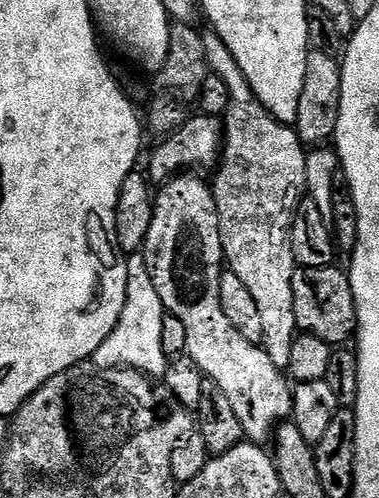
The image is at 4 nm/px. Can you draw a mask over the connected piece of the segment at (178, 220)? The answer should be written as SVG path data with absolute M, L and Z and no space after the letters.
M182 173L180 175L174 175L168 183L164 184L156 192L153 200L153 220L151 221L151 229L147 233L147 241L143 248L143 254L146 259L147 269L150 271L151 279L155 283L155 290L159 293L159 298L165 306L166 312L175 317L179 317L179 321L183 321L183 325L187 329L187 345L185 346L185 351L187 352L188 358L193 359L195 365L199 365L199 369L205 374L206 380L213 382L219 389L223 389L223 394L227 397L227 401L231 401L231 409L235 409L235 417L239 417L239 425L243 425L245 439L251 443L265 445L272 440L277 428L292 416L293 389L286 372L282 368L277 367L275 361L271 361L271 357L267 357L264 346L258 345L254 340L243 337L243 333L239 333L239 329L235 329L235 325L231 325L231 321L227 321L227 313L223 313L223 305L219 301L219 281L221 280L221 272L225 263L225 250L221 244L219 213L215 205L212 186L206 180L204 183L197 175L200 174Z

